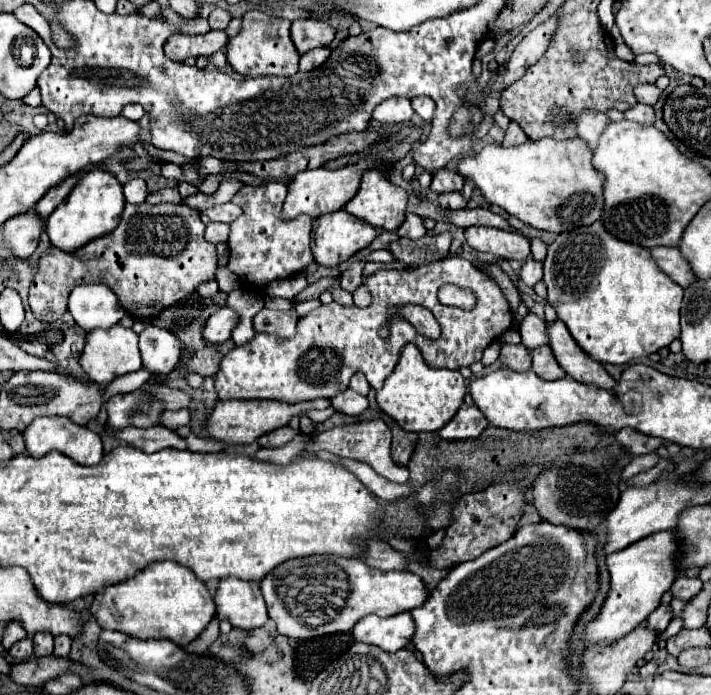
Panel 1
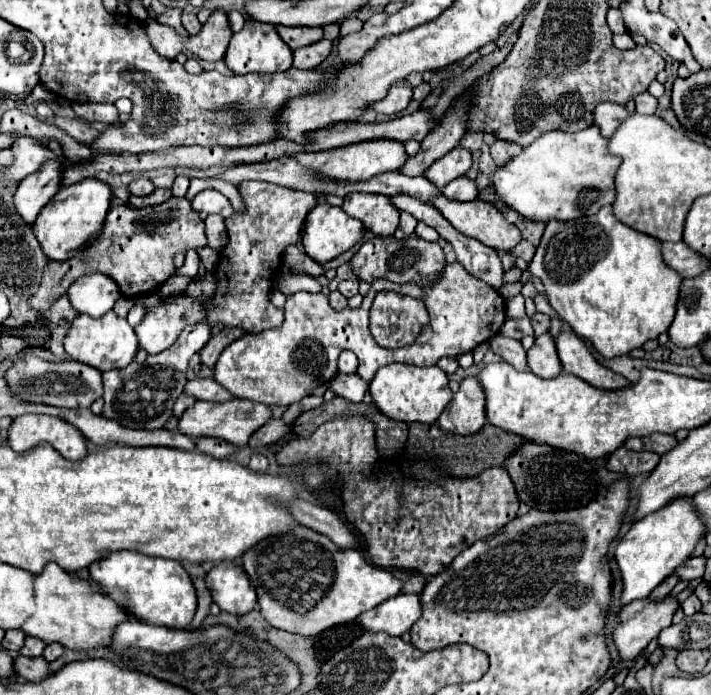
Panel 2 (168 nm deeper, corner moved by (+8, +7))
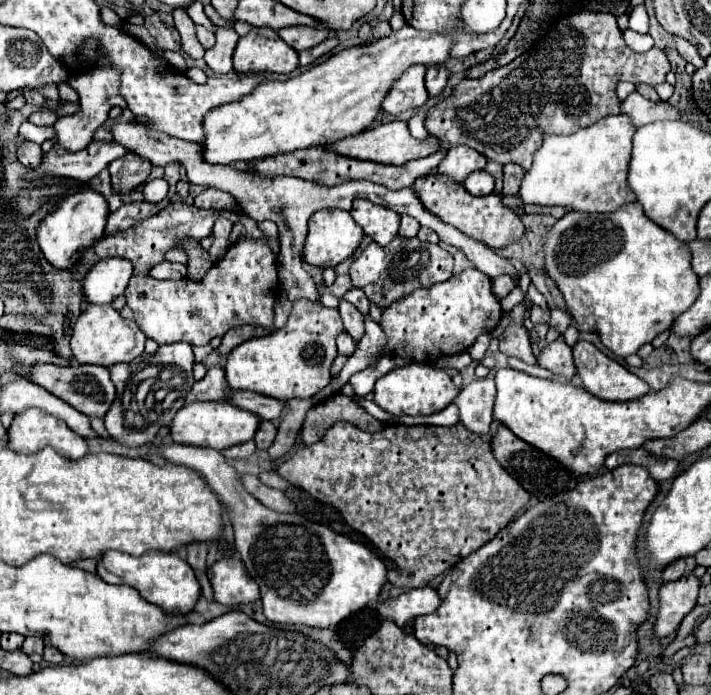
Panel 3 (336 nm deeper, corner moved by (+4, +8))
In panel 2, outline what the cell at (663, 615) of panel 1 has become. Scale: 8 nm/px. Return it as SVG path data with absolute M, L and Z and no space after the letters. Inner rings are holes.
M673 573L673 575L669 575L663 583L659 583L653 591L651 591L651 599L657 599L657 601L661 601L661 599L665 599L669 593L671 593L671 589L675 587L679 583L679 577Z

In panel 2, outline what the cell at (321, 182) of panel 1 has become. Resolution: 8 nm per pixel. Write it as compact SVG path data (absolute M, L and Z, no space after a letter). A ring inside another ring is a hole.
M375 139L375 141L363 141L363 143L353 143L347 147L337 147L337 149L325 149L325 151L317 151L317 153L295 153L293 155L301 165L311 167L317 173L323 173L331 179L349 179L349 181L365 181L371 179L379 173L387 173L387 171L397 171L405 161L407 161L407 153L401 141L393 141L393 139Z

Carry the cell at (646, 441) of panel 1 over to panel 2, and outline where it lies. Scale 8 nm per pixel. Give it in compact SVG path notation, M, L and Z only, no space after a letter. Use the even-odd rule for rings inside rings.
M653 433L649 437L633 437L625 443L625 447L633 451L653 451L657 455L669 453L677 445L675 435L665 435L665 433Z

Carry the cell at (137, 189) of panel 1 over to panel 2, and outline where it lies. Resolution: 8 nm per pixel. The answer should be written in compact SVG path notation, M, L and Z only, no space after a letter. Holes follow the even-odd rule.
M139 177L137 181L133 181L133 183L129 185L129 191L131 191L133 195L151 195L151 193L155 191L155 185L153 185L149 179Z

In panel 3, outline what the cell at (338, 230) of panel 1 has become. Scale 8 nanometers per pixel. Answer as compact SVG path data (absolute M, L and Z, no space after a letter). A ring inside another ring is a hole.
M319 210L309 220L309 234L303 248L303 258L319 268L335 268L339 262L349 258L361 244L363 230L345 210Z

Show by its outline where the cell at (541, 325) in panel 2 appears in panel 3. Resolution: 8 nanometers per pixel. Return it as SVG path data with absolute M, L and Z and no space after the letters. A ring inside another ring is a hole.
M559 308L551 310L551 318L549 318L549 324L547 324L549 328L553 328L553 330L559 332L559 334L563 334L569 324L571 324L571 318L569 318L567 312L563 312L563 310L559 310Z

